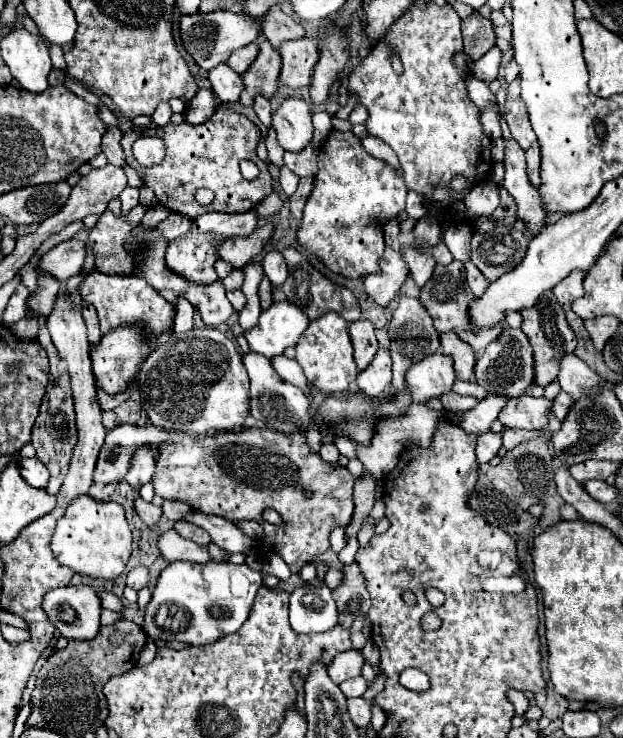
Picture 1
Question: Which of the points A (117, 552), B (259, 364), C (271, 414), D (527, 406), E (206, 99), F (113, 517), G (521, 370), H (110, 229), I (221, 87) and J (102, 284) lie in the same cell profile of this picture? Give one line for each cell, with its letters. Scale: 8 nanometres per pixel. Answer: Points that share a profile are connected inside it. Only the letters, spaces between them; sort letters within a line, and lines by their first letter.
A F
B C
D
E
G
H
I
J

